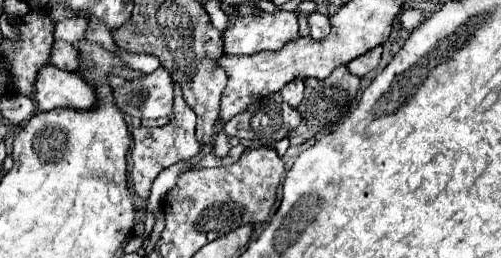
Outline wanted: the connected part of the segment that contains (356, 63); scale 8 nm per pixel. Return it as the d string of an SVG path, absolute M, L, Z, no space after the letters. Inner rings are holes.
M377 46L377 48L373 48L373 52L367 52L365 56L359 56L359 58L355 58L355 60L351 60L351 62L347 64L347 68L349 68L353 74L357 74L357 76L365 76L365 74L369 74L373 68L377 68L377 64L379 64L379 60L381 60L381 52L383 52L383 48Z

